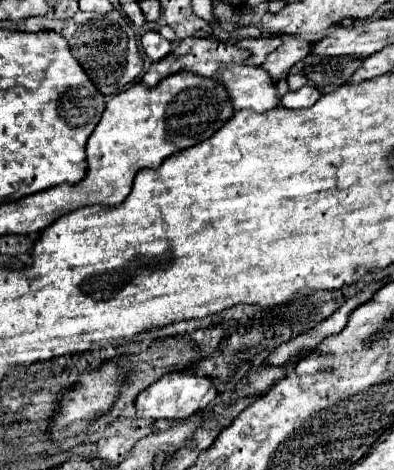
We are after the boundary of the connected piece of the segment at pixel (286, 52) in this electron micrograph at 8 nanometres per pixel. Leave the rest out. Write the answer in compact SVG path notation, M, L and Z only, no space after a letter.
M288 38L288 40L284 40L284 44L280 48L276 48L276 52L270 52L266 56L266 60L260 68L266 68L268 76L274 82L278 82L288 76L288 70L292 68L292 64L296 64L298 60L308 56L310 44L312 42L306 42L300 38Z

